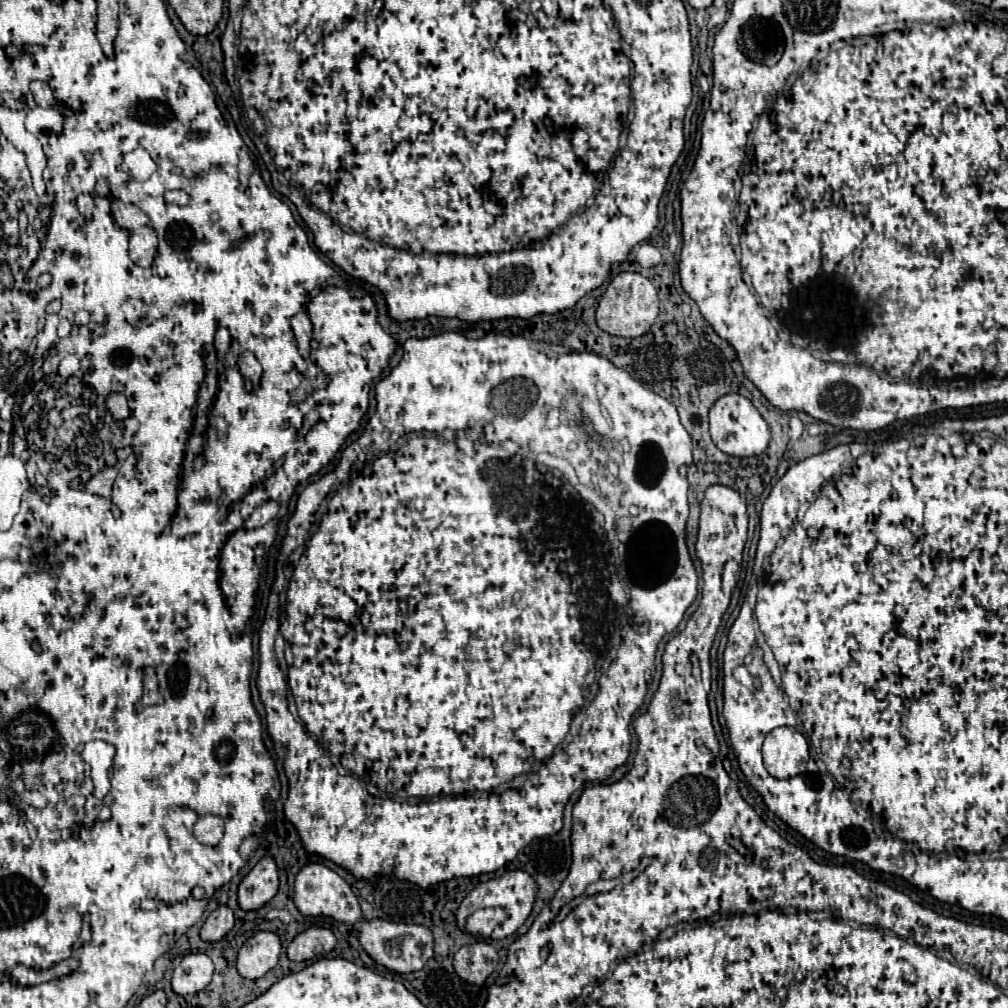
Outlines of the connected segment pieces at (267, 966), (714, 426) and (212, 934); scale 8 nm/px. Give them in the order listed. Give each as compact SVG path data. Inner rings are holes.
M275 932L253 934L239 950L237 970L243 978L257 980L269 972L281 954L281 940Z
M731 392L731 394L721 396L713 404L713 408L709 410L709 424L711 424L711 428L709 428L711 440L725 454L747 458L747 456L763 454L767 450L767 444L769 444L769 438L771 438L769 426L763 420L763 416L757 412L757 408L751 404L751 400L741 396L741 394Z
M219 906L209 914L201 926L201 938L205 942L221 940L233 928L233 910L229 906Z

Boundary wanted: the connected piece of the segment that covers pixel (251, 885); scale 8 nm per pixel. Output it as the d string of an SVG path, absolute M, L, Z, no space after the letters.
M271 856L261 858L239 884L239 906L243 910L257 910L267 904L279 886L279 874Z

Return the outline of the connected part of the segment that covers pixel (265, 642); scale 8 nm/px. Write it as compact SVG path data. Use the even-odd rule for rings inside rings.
M443 332L443 334L439 334L439 336L431 336L431 338L423 338L423 340L417 340L417 338L409 338L409 340L407 340L407 342L405 342L405 344L403 344L403 354L405 354L405 356L403 356L403 358L401 358L401 362L399 362L399 364L397 364L397 366L395 366L395 368L393 368L393 370L391 370L391 374L389 374L389 376L387 376L387 378L385 378L385 380L381 380L381 382L379 382L379 384L377 384L377 386L375 386L375 392L377 392L377 412L375 412L375 414L373 414L373 418L371 418L371 420L369 420L369 424L367 424L367 428L365 428L365 432L363 432L363 436L361 436L361 438L359 438L359 440L357 440L357 442L353 442L353 444L351 444L351 446L349 446L349 448L347 448L347 450L345 450L345 452L343 452L343 456L341 456L341 464L339 464L339 466L337 466L337 468L335 468L335 472L331 472L331 474L329 474L329 476L325 476L325 478L323 478L323 480L319 480L319 482L317 482L317 484L315 484L315 486L307 486L307 490L305 490L305 492L303 492L303 494L301 494L301 496L299 496L299 500L297 500L297 512L295 512L295 514L293 514L293 518L291 518L291 520L289 520L289 532L287 532L287 538L285 538L285 542L283 542L283 544L285 544L285 546L287 546L287 548L289 548L289 550L291 550L291 554L293 554L293 552L295 552L295 550L297 550L297 548L301 548L301 550L303 550L303 548L305 548L305 542L307 542L307 540L309 540L309 538L311 538L311 540L309 540L309 544L307 544L307 550L305 550L305 554L303 554L303 556L301 556L301 560L299 560L299 564L297 564L297 568L295 568L295 574L293 574L293 578L291 578L291 582L289 582L289 592L287 592L287 614L285 614L285 618L283 618L283 622L281 622L281 634L283 634L283 636L285 636L285 642L287 642L287 646L285 646L285 660L287 660L287 676L285 676L285 674L283 674L283 672L281 672L281 668L279 668L279 664L277 664L277 656L275 656L275 650L273 650L273 642L275 642L275 636L277 636L277 632L279 632L279 614L281 614L281 610L279 610L279 606L277 606L277 608L275 608L275 612L273 612L273 614L269 614L269 616L267 616L267 618L265 618L265 622L263 622L263 626L261 626L261 632L259 632L259 640L261 640L261 642L259 642L259 660L261 660L261 664L259 664L259 676L257 676L257 688L259 688L259 694L261 694L261 702L263 702L263 704L265 704L265 713L266 713L266 723L267 723L267 732L269 732L269 736L271 736L271 742L273 742L273 748L275 748L275 752L277 752L277 756L279 756L279 760L281 760L281 762L283 762L283 768L285 768L285 776L287 776L287 780L289 780L289 796L287 796L287 802L285 802L285 804L284 804L284 813L285 813L285 818L286 818L286 819L287 819L287 820L289 820L289 822L291 822L291 824L293 824L293 826L295 826L295 828L297 828L297 832L299 832L299 836L301 836L301 840L303 840L303 846L305 846L305 850L307 850L307 852L313 852L313 854L321 854L321 856L325 856L325 858L327 858L327 860L331 860L331 862L335 862L335 864L339 864L339 866L343 866L343 868L347 868L347 870L349 870L349 872L351 872L351 874L353 874L353 876L355 876L355 878L367 878L367 880L371 880L371 878L377 878L377 876L383 876L383 874L385 874L385 876L387 876L387 874L395 874L395 876L397 876L397 878L401 878L401 880L409 880L409 882L413 882L413 884L419 884L419 886L423 886L423 888L429 888L429 886L433 886L433 884L439 884L439 882L443 882L443 880L451 880L451 878L459 878L459 876L475 876L475 874L481 874L481 872L495 872L495 870L499 870L499 868L501 868L501 866L505 866L505 864L507 864L507 862L511 862L511 860L513 860L513 858L515 858L515 856L517 856L517 852L519 852L519 850L523 850L523 846L527 846L527 844L531 844L531 840L537 840L537 838L545 838L545 836L551 836L551 834L557 834L557 832L559 832L559 830L561 830L561 820L563 820L563 808L565 808L565 804L567 804L567 800L569 800L569 798L571 798L571 794L573 794L573 792L575 792L575 790L579 790L579 788L583 788L583 784L587 784L587 782L593 782L593 780L605 780L605 778L607 778L607 776L611 776L611 772L613 772L613 768L617 768L617 766L621 766L621 764L625 764L625 762L627 762L627 758L629 758L629 738L631 738L631 736L629 736L629 724L631 724L631 720L633 720L633 716L635 716L635 714L637 714L637 712L639 712L639 708L641 708L641 704L643 704L643 700L645 700L645 694L647 694L647 682L645 682L645 670L653 670L653 660L655 660L655 652L657 652L657 644L659 644L659 640L661 640L661 638L663 638L663 636L665 636L665 634L667 634L667 632L671 632L671 630L675 630L675 628L677 628L677 626L679 626L679 622L681 622L681 620L683 620L683 614L685 614L685 610L687 610L687 608L689 608L689 606L691 606L691 604L693 604L693 600L695 600L695 596L697 596L697 574L695 574L695 568L693 568L693 562L691 562L691 558L689 558L689 552L687 552L687 544L685 544L685 522L687 522L687 514L689 514L689 506L687 506L687 486L689 486L689 484L687 484L687 478L685 478L685 476L683 476L683 474L681 474L681 472L679 472L679 470L681 470L681 466L687 466L687 464L691 464L691 436L689 436L689 434L687 434L687 430L685 430L685 428L683 428L683 424L681 424L681 422L679 422L679 416L677 416L677 410L675 410L675 406L673 406L673 404L671 404L671 402L669 402L669 400L665 400L665 398L661 398L661 396L657 396L657 394L655 394L655 392L651 392L651 390L647 390L647 388L645 388L645 386L641 386L641 384L639 384L639 382L635 382L635 380L633 380L633 378L631 378L631 376L629 376L629 374L627 374L627 372L625 372L625 370L621 370L621 368L617 368L617 366L613 366L613 364L611 364L611 362L609 362L609 360L607 360L607 358L603 358L603 356L597 356L597 354L587 354L587 352L571 352L571 350L567 350L567 348L565 348L565 346L561 346L561 344L559 344L559 346L557 346L557 344L547 344L547 342L537 342L537 340L531 340L531 338L523 338L523 336L513 336L513 338L507 338L507 336L501 336L501 334L489 334L489 336L485 336L485 338L481 338L481 340L471 340L471 338L465 338L465 336L461 336L461 334L457 334L457 332ZM579 374L589 374L589 412L587 412L587 406L585 406L585 412L583 412L583 414L585 414L585 416L587 416L587 418L589 418L589 420L591 420L591 422L593 422L593 428L597 428L597 434L603 434L603 436L605 436L605 438L611 438L611 442L621 442L621 440L623 440L623 438L627 438L627 440L629 440L629 442L631 442L631 450L635 450L635 448L641 448L641 446L647 446L647 480L637 480L637 478L633 478L633 476L635 476L635 474L633 474L633 472L623 472L623 478L621 478L621 474L619 474L619 478L615 478L615 480L613 480L613 482L611 482L611 484L609 484L609 486L589 486L589 488L593 488L593 490L597 490L597 492L599 492L599 494L601 494L601 496L603 496L603 498L605 498L605 500L607 500L607 502L609 502L609 504L611 504L611 508L613 508L613 510L615 510L615 516L617 516L617 518L623 518L623 516L625 516L625 518L629 518L629 520L631 520L631 530L629 530L629 532L617 532L617 536L619 536L619 540L621 540L621 544L619 544L619 546L623 546L623 548L625 548L625 558L627 558L627 576L629 576L629 582L627 582L627 586L625 586L625 592L627 592L627 598L629 598L629 610L631 610L631 614L633 614L633 616L631 616L631 624L629 624L629 626L623 626L623 628L621 628L621 632L619 632L619 626L621 626L621 624L623 624L623 618L625 618L625 606L627 606L627 598L623 598L623 596L625 596L625 592L623 592L623 586L621 586L621 592L619 592L619 580L617 580L617 574L615 574L615 568L613 568L613 564L609 564L609 562L611 562L611 556L609 556L609 552L611 552L611 544L609 544L609 536L607 536L607 530L605 530L605 520L603 520L603 516L601 516L601 514L599 514L599 512L597 512L597 510L595 510L595 508L593 508L593 506L591 506L591 504L587 504L587 506L585 506L585 502L583 502L583 500L581 500L581 496L579 496L579 494L577 494L577 492L575 492L575 490L573 490L573 488L571 488L571 486L553 486L553 484L567 484L567 482L565 482L565 481L566 481L566 476L575 476L575 475L576 475L576 474L577 474L577 471L576 471L576 469L575 469L575 466L573 466L573 464L571 464L571 462L569 462L569 460L565 460L565 458L561 458L561 456L559 456L559 454L551 454L551 436L553 436L553 434L551 434L551 430L549 430L549 428L547 428L547 426L545 426L545 420L547 420L547 414L549 414L549 412L551 412L551 408L553 408L553 406L551 406L551 404L553 404L553 402L559 402L559 398L563 398L563 396L565 396L565 394L567 394L567 386L571 386L571 388L577 388L577 386L579 386L579 384L581 384L581 386L585 386L585 380L583 380L583 376L579 376ZM511 378L513 378L513 382L515 382L515 386L501 386L501 384L503 384L503 382L507 382L507 380L511 380ZM524 449L525 449L525 450L526 450L526 449L527 449L527 450L531 450L531 452L537 452L537 454L531 454L531 458L523 458L523 456L519 456L519 454L523 454L523 450L524 450ZM333 488L339 488L339 492L337 492L337 494L335 494L335 496L333 496L333 498L331 498L331 502L329 502L329 510L327 510L327 516L325 516L325 518L323 518L323 522L321 522L321 526L319 526L319 530L317 530L317 532L315 532L315 534L313 534L313 536L311 536L311 526L313 526L313 516L315 516L315 512L317 512L317 510L319 510L319 504L321 504L321 502L323 502L323 498L325 498L325 496L327 496L327 494L329 494L329 492L331 492L331 490L333 490ZM643 622L645 622L645 624L647 624L647 630L645 630L645 632L639 632L639 626L641 626L641 624L643 624ZM613 648L617 648L617 658L615 658L615 660L613 660L613 662L611 662L611 666L609 666L609 670L607 670L607 672L605 672L605 674L603 674L603 676L601 676L601 678L599 678L599 692L597 692L597 696L595 696L595 698L593 698L593 702L591 702L591 704L589 704L589 706L587 706L587 710L585 710L585 720L583 720L583 724L581 724L581 732L579 732L579 736L575 736L575 738L573 738L573 742L571 742L571 744L565 744L565 746L561 746L561 748L559 748L559 750L555 750L555 748L557 748L557 746L559 746L559 744L561 744L561 742L563 742L563 738L565 738L565 736L567 736L567 732L569 732L569 724L571 724L571 718L573 718L573 714L575 714L575 712L579 712L579 710L581 710L581 706L585 706L585 694L587 694L587 686L585 686L585 676L587 676L587 672L589 672L589 670L593 670L593 666L595 666L595 662L597 662L597 660L599 660L599 656L609 656L609 654L613 654L613 652L615 652L615 650L613 650ZM287 678L289 678L289 688L291 688L291 692L293 692L293 696L295 696L295 702L297 702L297 710L299 710L299 716L301 716L301 720L303 720L303 722L305 722L305 726L307 726L307 730L309 730L309 732L311 732L311 734L313 734L313 736L317 736L317 742L319 742L319 744L321 744L321 746L323 746L323 748L325 748L325 750L329 750L329 752L331 752L331 754L335 754L335 756L339 756L339 760L341 760L341 764L343 764L343 768L347 768L347 770L349 770L349 772L353 772L353 774L355 774L355 776L353 776L353 774L343 774L343 776L341 776L341 774L339 774L339 770L337 770L337 766L335 766L335 764L333 764L333 762L331 762L331 758L329 758L329 756L327 756L327 752L325 752L325 750L321 750L321 748L319 748L319 744L317 744L317 742L315 742L315 740L311 740L311 736L309 736L309 734L307 734L307 730L303 730L303 724L301 724L301 722L297 722L297 720L295 720L295 716L293 716L293 714L291 714L291 712L289 712L289 700L287 700ZM533 762L543 762L543 764L539 764L539 766L537 766L537 768L535 768L535 770L533 770L533 772L531 772L531 774L529 774L529 776L527 776L527 780L525 780L525 786L523 786L523 788L521 788L521 790L515 790L515 788L509 788L509 790L505 790L505 792L503 792L503 794L495 794L495 792L491 792L491 794L469 794L469 796L463 796L463 794L467 794L467 792L475 792L475 790L481 790L481 792L487 792L487 790L493 790L493 788L497 788L497 786L501 786L501 784L505 784L505 782L509 782L509 780L511 780L511 778L515 778L515 776L517 776L517 774L521 774L521 772L529 772L529 768L531 768L531 764L533 764ZM361 782L363 782L363 784L365 784L365 786L367 786L367 788L369 788L369 790L395 790L395 792L394 792L394 794L396 794L396 795L397 795L397 796L398 796L398 797L400 797L400 798L403 798L403 799L407 799L407 798L409 798L409 797L411 797L411 796L412 796L412 797L417 797L417 798L431 798L431 796L439 796L439 794L459 794L459 796L439 796L439 798L435 798L435 800L429 800L429 802L419 802L419 804L407 804L407 802L395 802L395 800L391 800L391 798L377 798L377 796L371 796L371 794L369 794L369 792L367 792L367 788L365 788L365 786L363 786L363 784L361 784Z

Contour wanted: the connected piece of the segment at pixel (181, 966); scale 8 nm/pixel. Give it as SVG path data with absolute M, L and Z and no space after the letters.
M187 954L173 970L173 990L181 996L203 990L213 976L213 962L205 954Z

